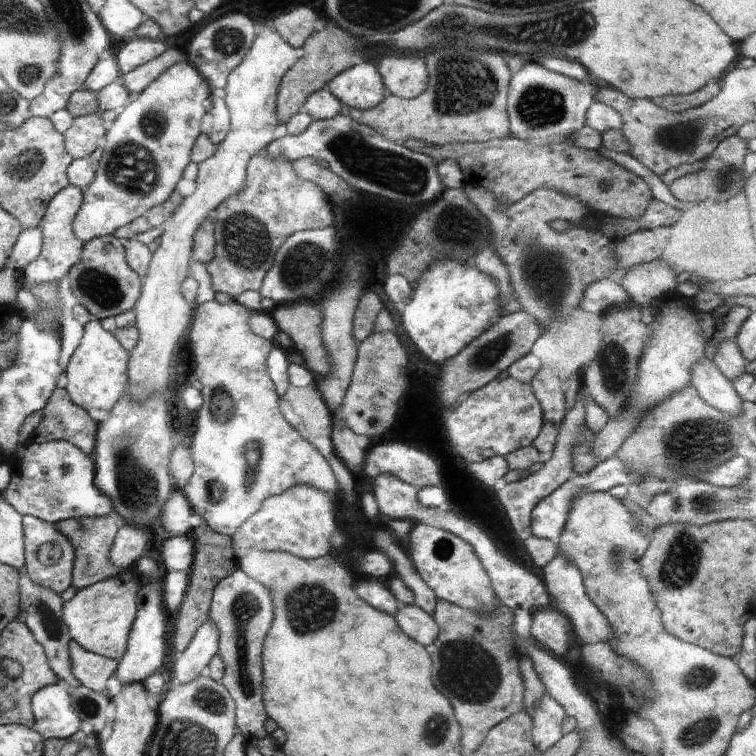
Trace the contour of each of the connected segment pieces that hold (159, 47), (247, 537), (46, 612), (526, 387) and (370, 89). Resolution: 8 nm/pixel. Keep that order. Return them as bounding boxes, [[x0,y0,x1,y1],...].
[[115,35,166,76],[231,484,338,559],[19,567,82,688],[446,376,543,464],[326,60,386,110]]

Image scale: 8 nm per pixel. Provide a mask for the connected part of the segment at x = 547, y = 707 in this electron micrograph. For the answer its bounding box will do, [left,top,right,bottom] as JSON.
[531,691,566,753]

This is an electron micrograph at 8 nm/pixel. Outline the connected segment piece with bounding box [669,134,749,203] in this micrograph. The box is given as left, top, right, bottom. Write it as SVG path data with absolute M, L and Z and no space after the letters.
M737 134L726 137L720 141L714 152L704 160L703 167L695 172L688 173L676 178L669 185L669 190L674 198L681 202L701 203L718 202L726 200L743 192L745 179L742 176L744 170L744 156L748 154L747 141L738 137Z

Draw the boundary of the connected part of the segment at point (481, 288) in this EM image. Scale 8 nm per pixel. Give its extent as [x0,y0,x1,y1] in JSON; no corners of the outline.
[400,260,500,366]

